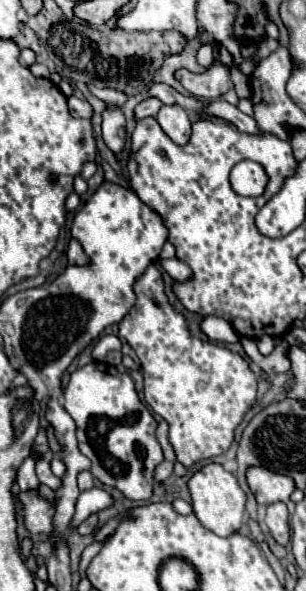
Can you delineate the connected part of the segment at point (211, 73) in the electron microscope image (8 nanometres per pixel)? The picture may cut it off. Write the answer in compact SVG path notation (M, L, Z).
M212 64L202 74L192 74L188 70L178 70L176 78L184 80L184 88L196 98L216 100L230 90L228 70L226 70L224 64Z

